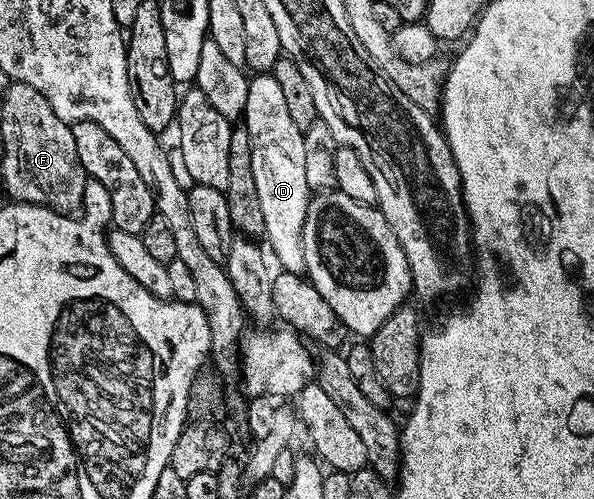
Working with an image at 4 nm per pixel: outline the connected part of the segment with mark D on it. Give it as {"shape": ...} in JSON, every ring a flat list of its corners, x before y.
{"shape":[[260,72,248,79,246,108,242,125,250,136,250,164,254,164,254,181,258,187,258,200,262,203,263,237,268,238,267,249,272,249,271,257,280,261,279,269,289,274,304,274,306,256,302,256,302,224,306,224,306,208,310,191,306,184,306,144,304,131,290,120,290,111,286,108,286,99,282,93,282,84,274,80,271,72]]}

